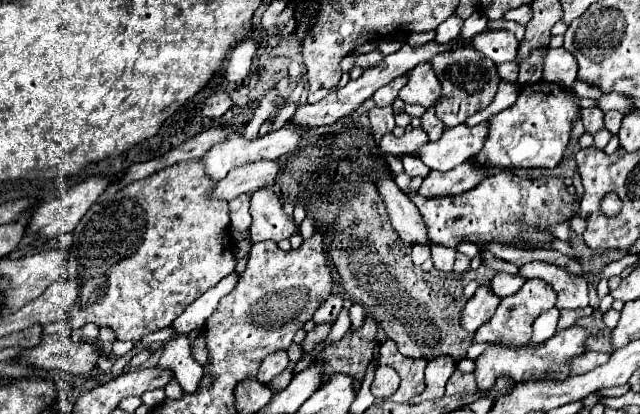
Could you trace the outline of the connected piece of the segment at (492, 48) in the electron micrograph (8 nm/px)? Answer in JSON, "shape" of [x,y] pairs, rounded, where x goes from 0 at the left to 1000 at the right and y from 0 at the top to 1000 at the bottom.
{"shape":[[[769,70],[769,75],[753,75],[734,94],[734,109],[750,123],[756,138],[769,143],[772,152],[788,152],[788,147],[803,147],[806,123],[809,123],[809,99],[803,80],[791,70]]]}

